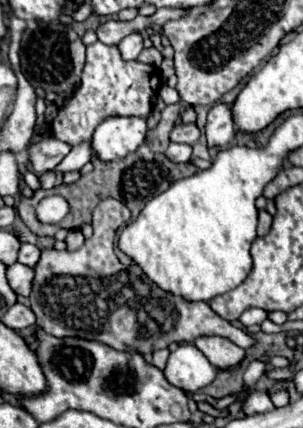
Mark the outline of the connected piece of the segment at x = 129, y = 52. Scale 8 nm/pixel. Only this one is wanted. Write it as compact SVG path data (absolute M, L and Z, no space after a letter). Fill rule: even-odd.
M136 32L128 34L126 38L120 40L118 48L120 48L120 56L124 56L124 60L136 60L138 54L140 54L140 50L144 48L142 46L142 36L136 34Z

